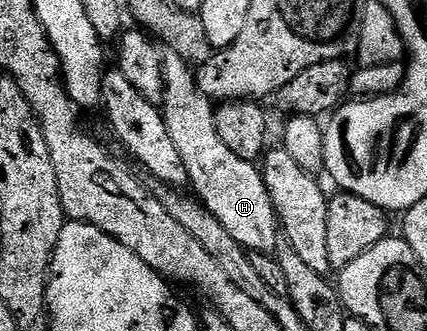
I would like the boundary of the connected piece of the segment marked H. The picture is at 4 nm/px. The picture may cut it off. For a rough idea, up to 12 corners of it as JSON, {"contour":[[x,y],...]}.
{"contour":[[164,52],[161,105],[194,194],[248,252],[281,224],[260,168],[217,137],[216,108]]}

